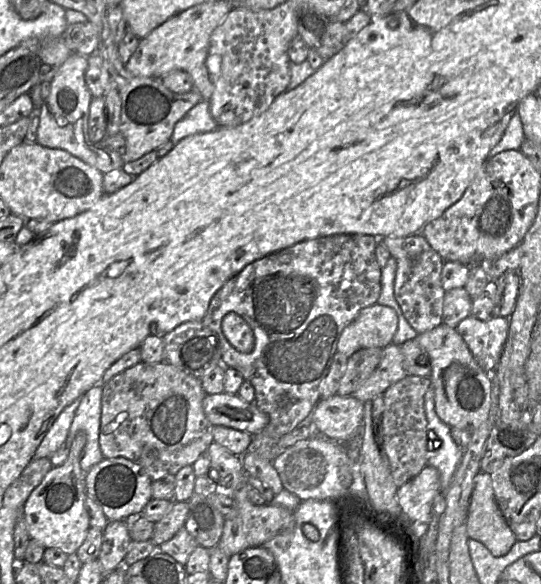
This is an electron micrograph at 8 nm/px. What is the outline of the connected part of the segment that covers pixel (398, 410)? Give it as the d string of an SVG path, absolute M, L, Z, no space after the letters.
M407 375L383 393L383 449L388 458L392 478L398 488L415 477L427 465L428 426L424 395L430 385L429 377Z

